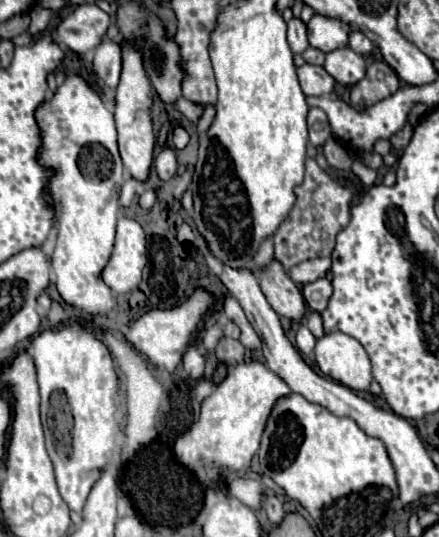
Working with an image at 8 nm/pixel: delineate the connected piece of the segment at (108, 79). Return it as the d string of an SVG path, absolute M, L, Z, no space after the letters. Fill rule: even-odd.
M104 39L96 47L94 71L102 77L105 86L113 90L116 89L122 71L122 47L114 41Z

